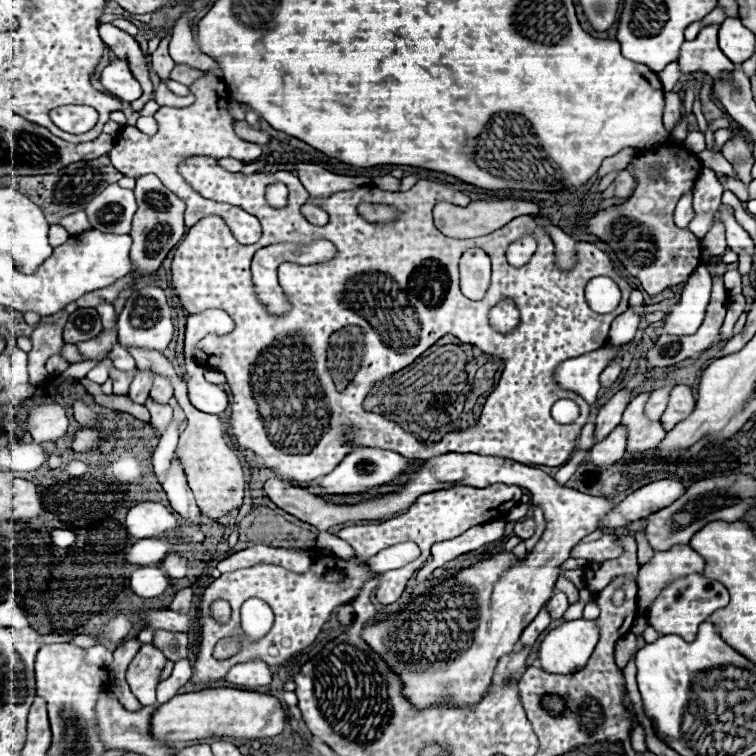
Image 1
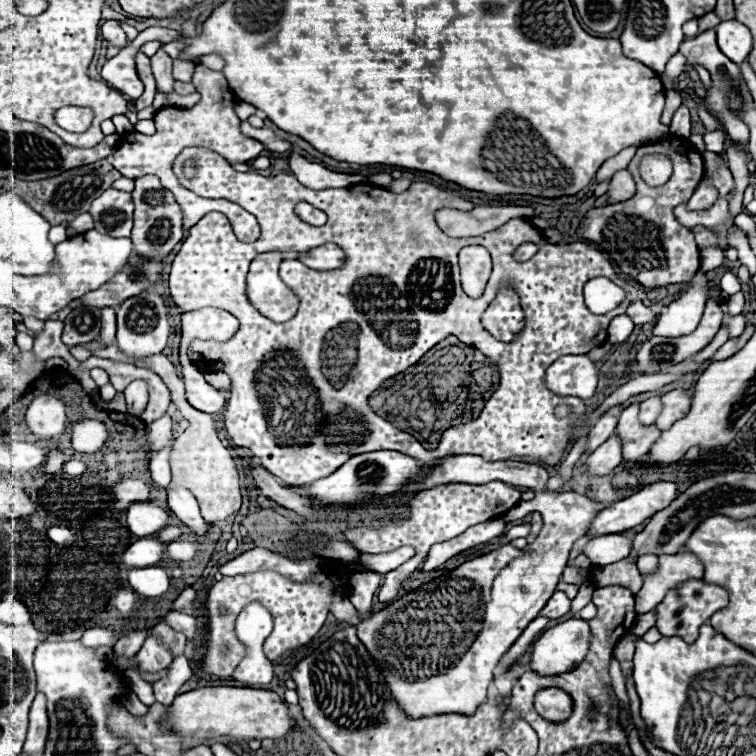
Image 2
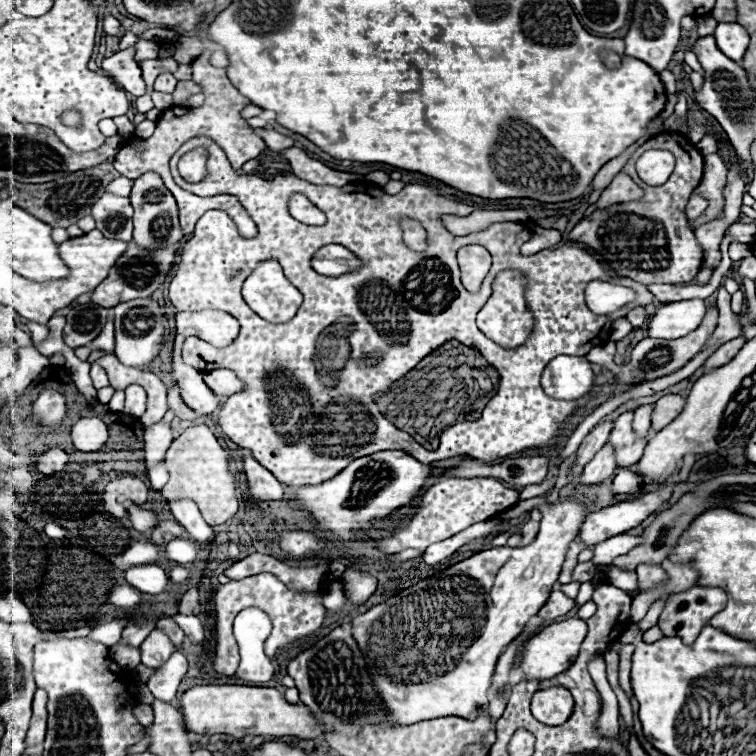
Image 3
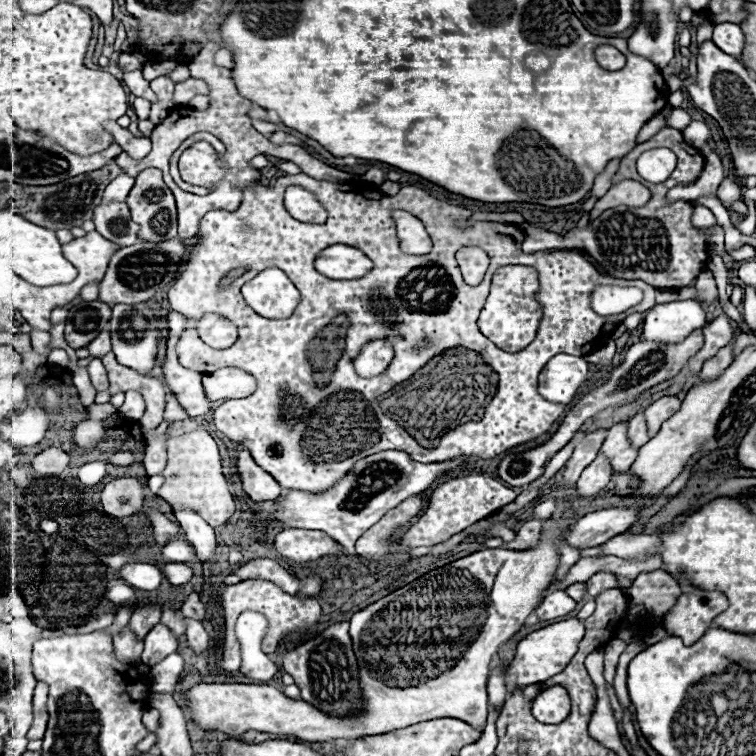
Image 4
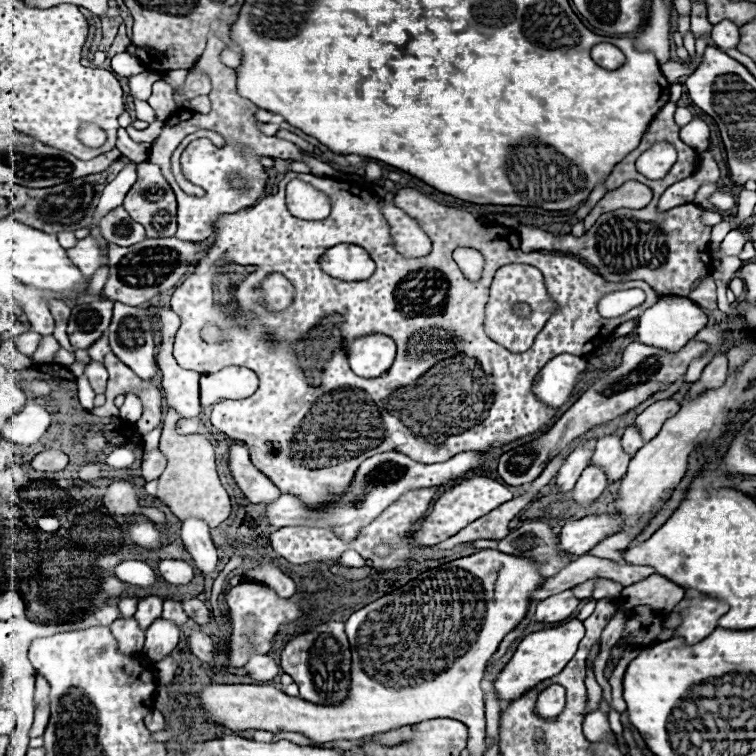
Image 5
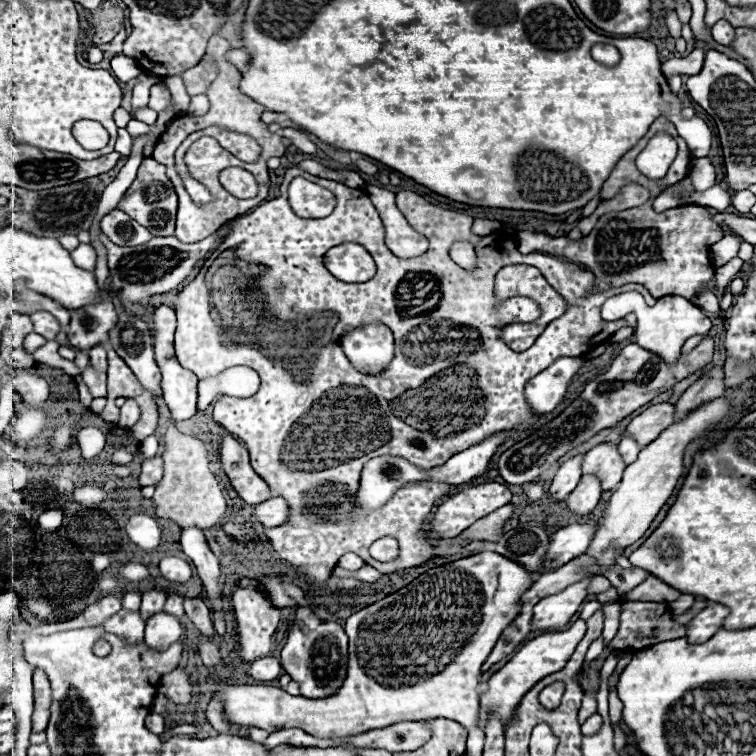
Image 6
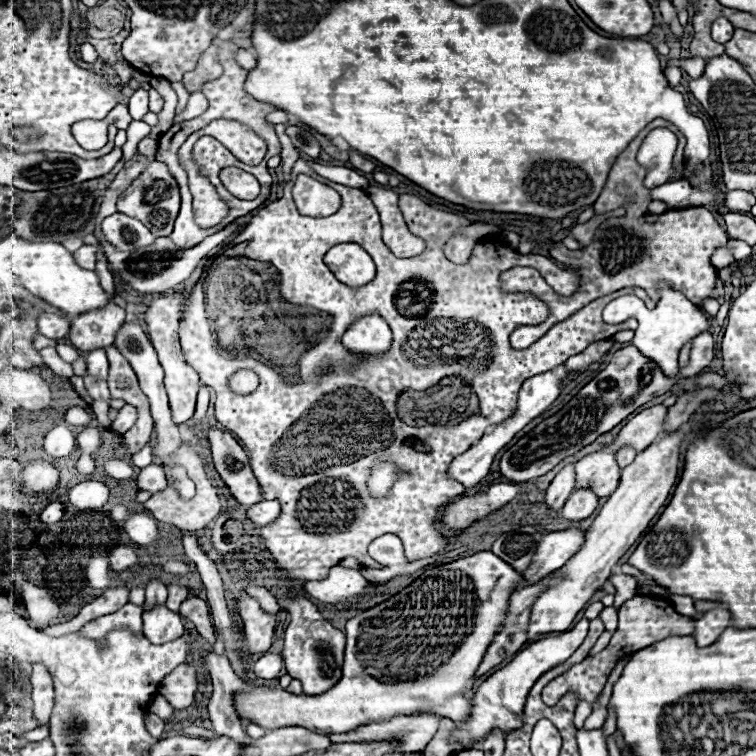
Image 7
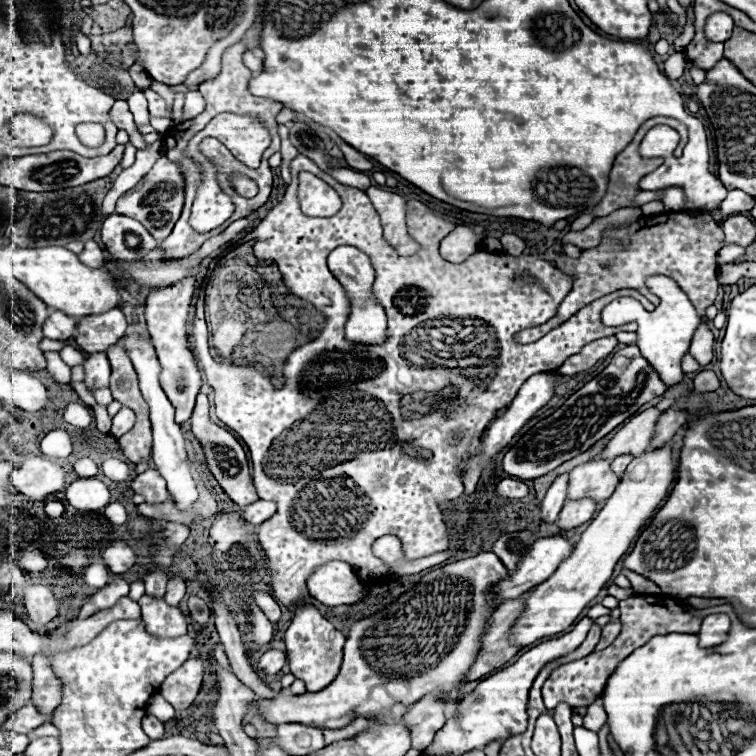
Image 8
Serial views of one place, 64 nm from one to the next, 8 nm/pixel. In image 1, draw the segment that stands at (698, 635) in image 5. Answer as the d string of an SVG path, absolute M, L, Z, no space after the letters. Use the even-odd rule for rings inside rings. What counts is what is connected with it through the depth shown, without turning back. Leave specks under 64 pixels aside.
M690 574L684 578L678 578L670 582L662 594L654 600L654 604L648 610L650 624L662 634L676 634L682 636L686 642L692 642L696 638L698 626L716 610L724 608L728 604L728 590L710 578L704 578L702 574Z

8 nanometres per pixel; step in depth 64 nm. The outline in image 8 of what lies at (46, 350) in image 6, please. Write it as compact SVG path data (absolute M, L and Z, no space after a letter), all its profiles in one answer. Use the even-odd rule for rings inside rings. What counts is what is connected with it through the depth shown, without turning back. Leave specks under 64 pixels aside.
M46 352L46 360L48 360L46 370L52 374L52 378L58 384L68 384L70 382L70 366L66 366L60 360L60 354L58 352Z

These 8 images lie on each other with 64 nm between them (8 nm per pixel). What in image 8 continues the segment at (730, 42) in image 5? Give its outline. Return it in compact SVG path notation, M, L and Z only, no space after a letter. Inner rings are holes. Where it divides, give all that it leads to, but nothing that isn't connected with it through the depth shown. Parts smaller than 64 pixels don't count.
M714 12L704 26L704 34L710 42L726 42L732 36L732 28L734 28L734 20L724 14L724 12Z

